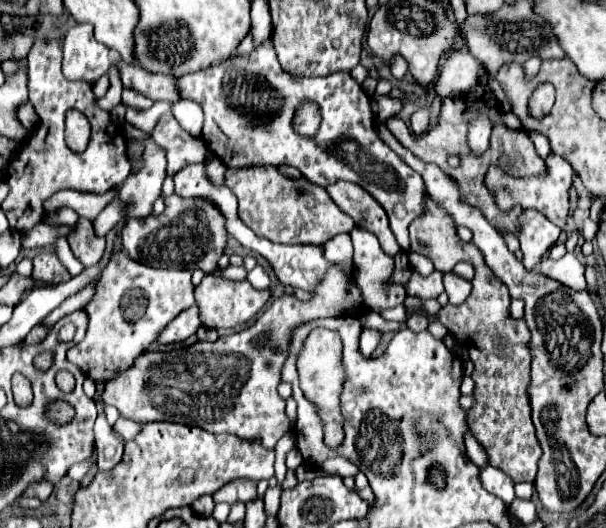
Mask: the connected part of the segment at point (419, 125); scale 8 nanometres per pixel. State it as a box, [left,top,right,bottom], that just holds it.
[410,108,430,135]

